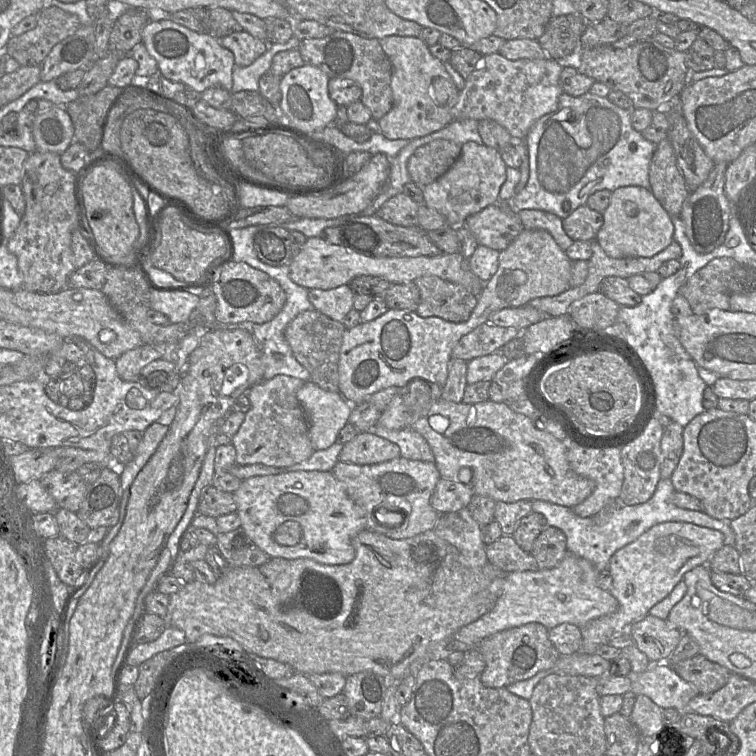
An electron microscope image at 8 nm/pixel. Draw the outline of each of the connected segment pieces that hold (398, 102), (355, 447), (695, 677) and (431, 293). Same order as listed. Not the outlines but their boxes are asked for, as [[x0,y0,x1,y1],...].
[[378,35,459,140],[339,432,401,465],[672,653,731,694],[414,276,478,323]]

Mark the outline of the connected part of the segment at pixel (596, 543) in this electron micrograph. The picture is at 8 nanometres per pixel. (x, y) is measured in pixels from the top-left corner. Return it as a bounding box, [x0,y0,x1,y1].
[531,478,734,572]

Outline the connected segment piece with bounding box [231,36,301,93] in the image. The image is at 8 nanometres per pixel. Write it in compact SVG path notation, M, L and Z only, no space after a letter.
M292 36L284 44L265 42L267 43L267 51L249 66L238 67L235 65L232 72L232 93L244 90L259 91L259 79L270 70L274 55L280 51L298 49L301 40Z

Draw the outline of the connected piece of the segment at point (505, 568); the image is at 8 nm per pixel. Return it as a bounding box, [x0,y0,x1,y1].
[486,535,539,573]

